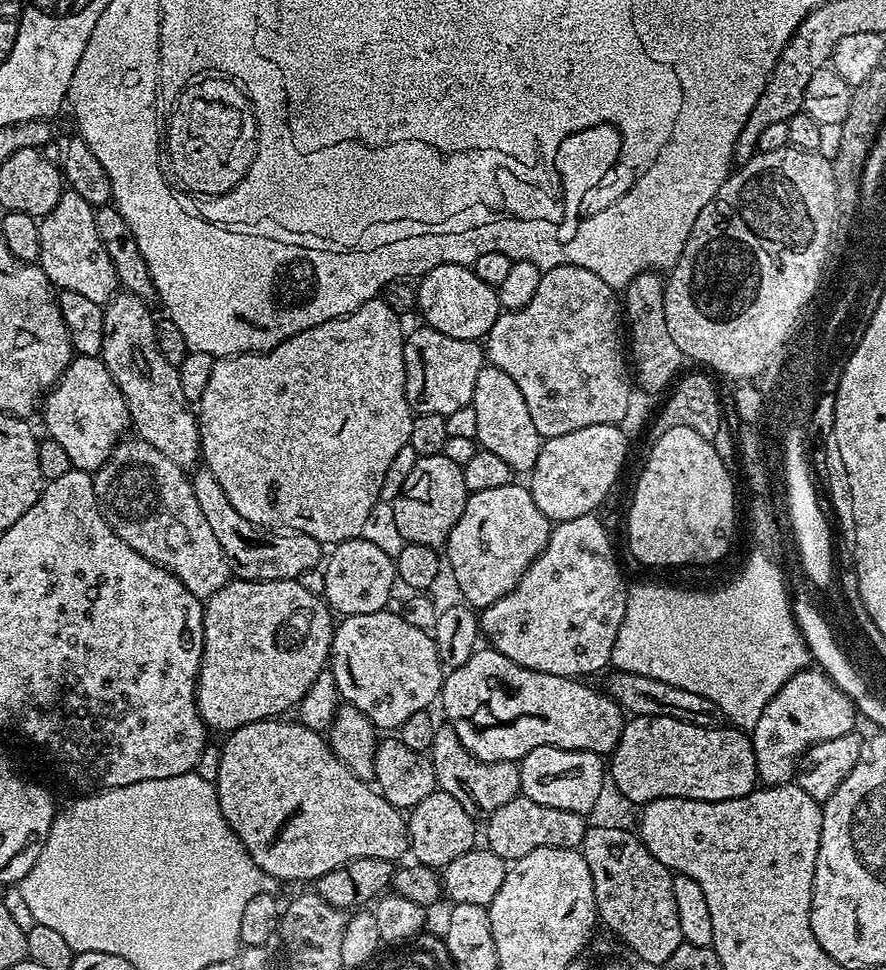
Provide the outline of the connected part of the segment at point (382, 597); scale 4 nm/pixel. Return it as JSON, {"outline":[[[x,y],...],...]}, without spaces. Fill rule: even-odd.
{"outline":[[[361,538],[344,540],[327,553],[323,565],[325,590],[322,593],[333,613],[341,617],[354,614],[374,614],[389,607],[392,587],[398,584],[395,559],[387,556],[373,542]]]}

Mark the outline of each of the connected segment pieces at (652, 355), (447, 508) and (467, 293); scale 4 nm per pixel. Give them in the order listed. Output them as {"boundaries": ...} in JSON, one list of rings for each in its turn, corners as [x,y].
{"boundaries":[[[[659,271],[643,272],[634,277],[622,292],[622,312],[626,317],[626,336],[630,341],[630,364],[634,369],[634,380],[648,392],[663,393],[677,379],[681,371],[680,363],[686,360],[666,327],[664,281],[665,277]]],[[[443,454],[419,457],[398,498],[391,501],[395,521],[398,522],[404,541],[409,544],[443,545],[450,530],[454,530],[458,518],[462,518],[462,510],[469,495],[462,478],[461,465],[450,462],[450,458]]],[[[443,264],[425,272],[418,280],[416,303],[419,315],[424,315],[423,323],[427,327],[438,330],[442,334],[450,334],[450,338],[466,338],[474,341],[487,337],[488,331],[494,326],[502,311],[497,289],[482,282],[482,278],[478,278],[478,274],[474,274],[471,267],[466,264]]]]}

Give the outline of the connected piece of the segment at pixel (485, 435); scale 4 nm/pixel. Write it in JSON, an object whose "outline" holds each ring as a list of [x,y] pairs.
{"outline":[[[485,363],[484,368],[478,370],[478,382],[474,382],[474,398],[470,407],[474,410],[478,421],[478,434],[475,439],[477,445],[485,452],[498,454],[498,458],[505,460],[517,474],[531,473],[534,462],[538,462],[542,437],[538,434],[538,429],[534,427],[534,421],[530,418],[530,410],[526,406],[526,398],[522,398],[522,390],[518,390],[514,378],[510,378],[506,370],[497,368],[495,364]]]}

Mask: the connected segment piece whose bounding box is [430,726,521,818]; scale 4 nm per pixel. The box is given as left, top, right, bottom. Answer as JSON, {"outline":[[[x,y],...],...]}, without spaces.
{"outline":[[[451,726],[437,727],[434,742],[430,749],[430,759],[436,775],[436,786],[439,791],[450,794],[466,810],[476,818],[487,818],[498,806],[506,806],[520,791],[520,765],[507,760],[506,762],[482,762],[474,758],[462,746],[458,734],[454,734]]]}

